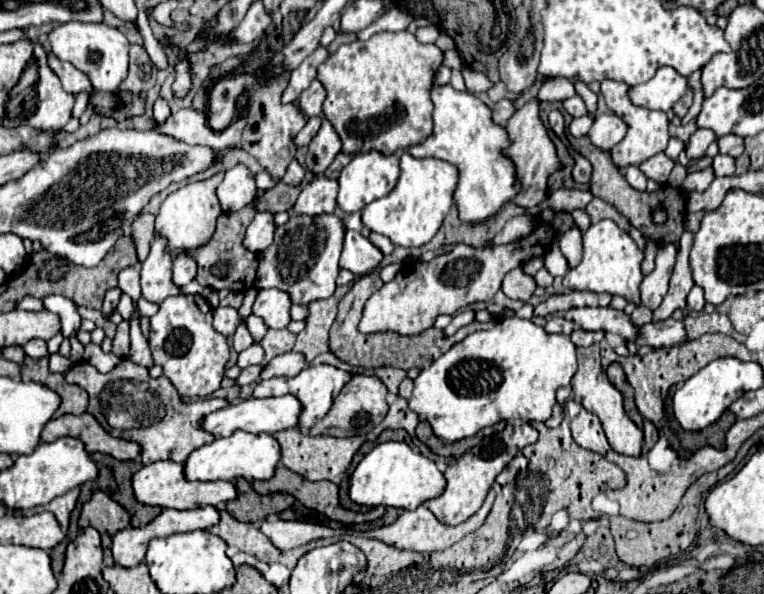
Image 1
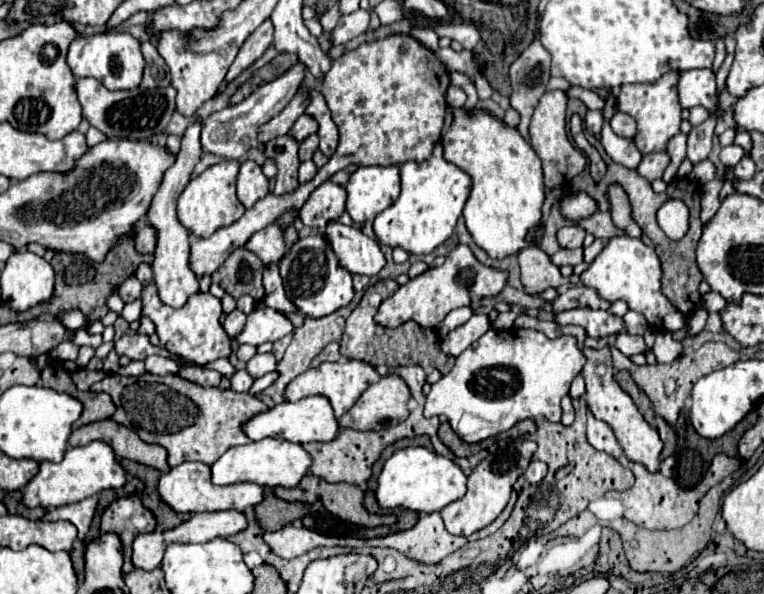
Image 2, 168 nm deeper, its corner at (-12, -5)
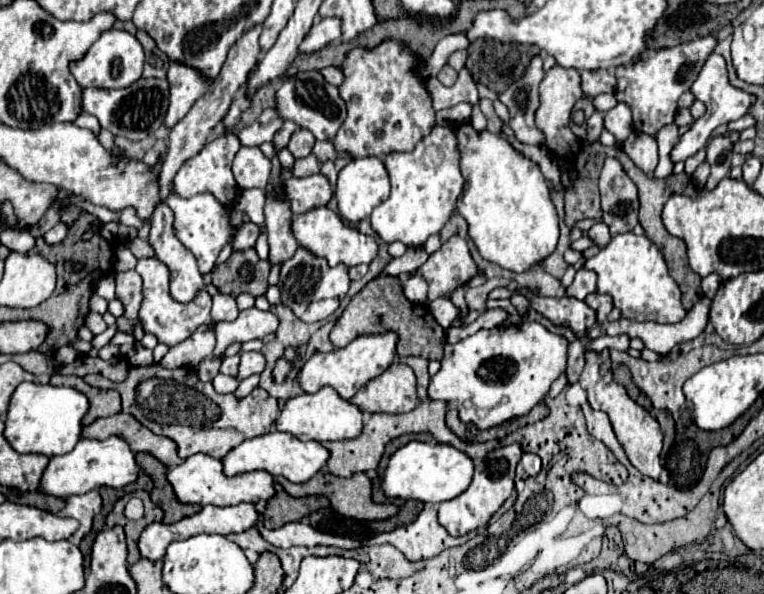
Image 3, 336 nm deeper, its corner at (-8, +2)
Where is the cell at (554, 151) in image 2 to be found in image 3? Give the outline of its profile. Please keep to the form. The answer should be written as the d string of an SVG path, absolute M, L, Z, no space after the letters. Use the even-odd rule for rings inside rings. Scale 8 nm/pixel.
M553 65L541 85L539 85L539 95L541 95L541 105L535 115L537 127L545 133L545 147L555 155L555 157L569 157L573 149L577 149L579 139L571 131L571 109L573 105L583 97L581 91L581 73L577 69L563 69L559 65Z

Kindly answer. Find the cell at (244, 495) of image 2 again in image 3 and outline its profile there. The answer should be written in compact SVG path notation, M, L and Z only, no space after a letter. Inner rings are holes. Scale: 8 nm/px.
M197 453L187 457L179 467L167 471L167 479L173 485L177 499L181 503L197 503L197 505L239 505L239 503L257 503L269 501L275 495L273 477L267 471L249 471L235 477L227 477L223 473L223 463L215 457L207 457L205 453Z

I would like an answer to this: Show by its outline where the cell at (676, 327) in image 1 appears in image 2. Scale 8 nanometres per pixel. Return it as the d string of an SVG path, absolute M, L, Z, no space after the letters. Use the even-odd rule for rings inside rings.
M619 334L615 346L617 346L625 356L645 354L645 350L647 350L647 344L645 344L643 336L633 336L633 334Z

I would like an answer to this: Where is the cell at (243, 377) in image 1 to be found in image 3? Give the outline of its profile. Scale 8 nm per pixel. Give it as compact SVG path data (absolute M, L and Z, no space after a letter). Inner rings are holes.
M239 355L223 357L223 361L221 361L221 373L235 377L237 375L237 365L239 365Z

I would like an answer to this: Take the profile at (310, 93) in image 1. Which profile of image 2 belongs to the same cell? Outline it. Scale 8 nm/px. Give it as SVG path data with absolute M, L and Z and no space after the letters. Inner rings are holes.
M303 114L303 116L299 116L299 120L293 124L293 128L291 128L289 134L295 136L297 140L305 140L309 134L317 132L317 128L319 128L319 124L315 124L315 120L311 120L311 116Z

